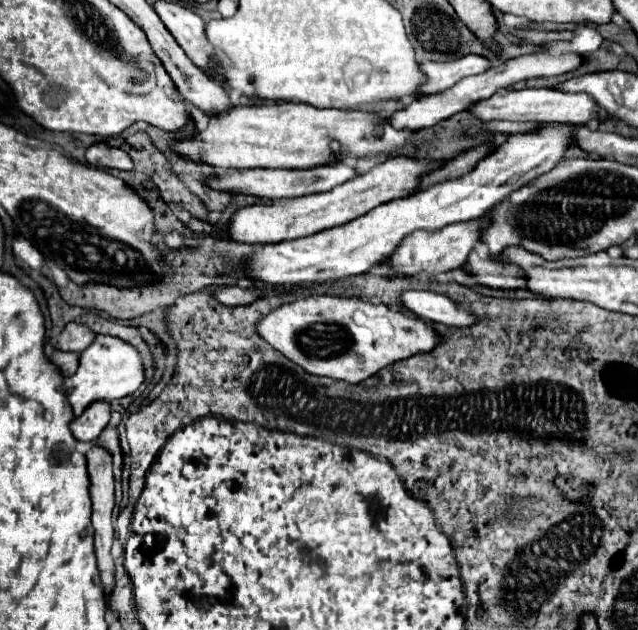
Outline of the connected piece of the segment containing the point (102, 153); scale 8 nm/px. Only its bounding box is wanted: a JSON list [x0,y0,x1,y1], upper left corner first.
[85,143,133,171]

